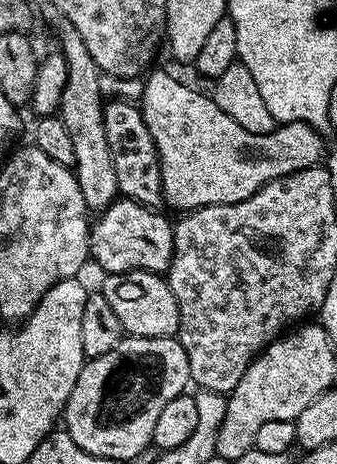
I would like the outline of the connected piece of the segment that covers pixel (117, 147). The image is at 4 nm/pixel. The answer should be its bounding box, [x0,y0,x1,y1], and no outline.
[103,102,162,208]

